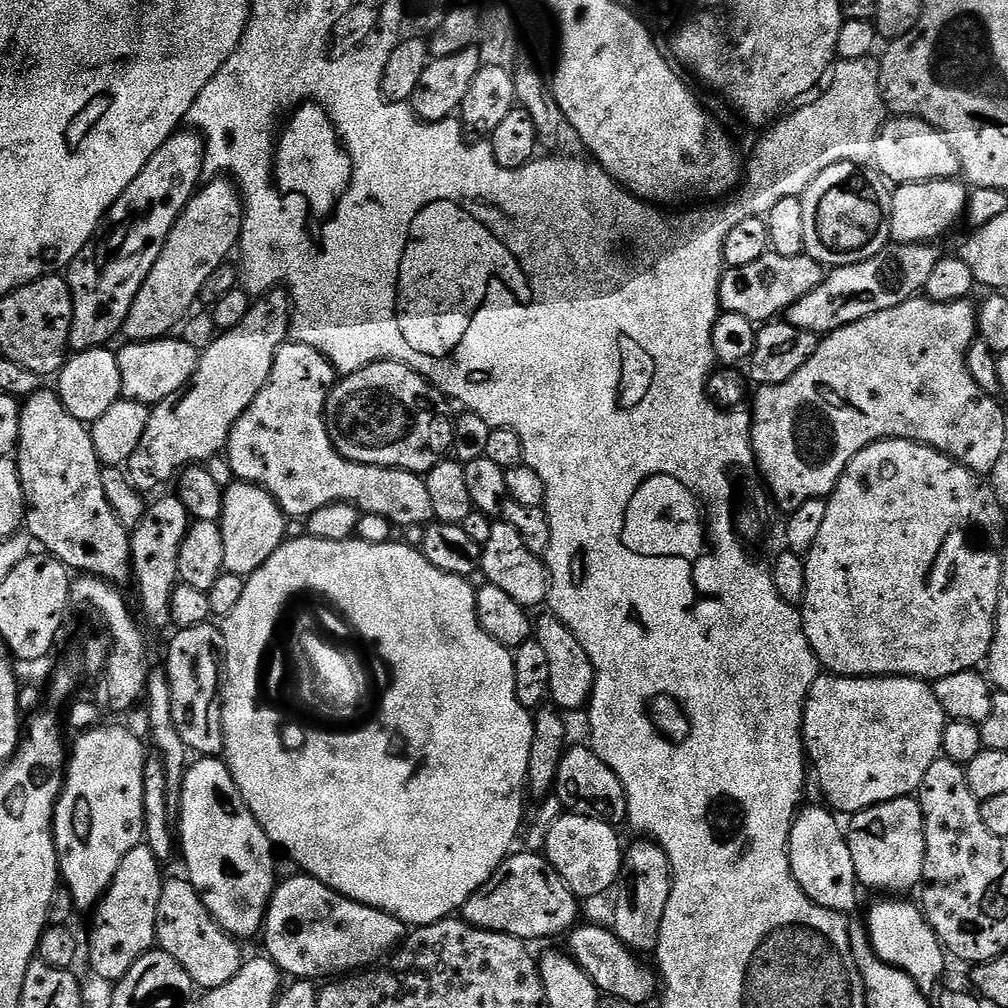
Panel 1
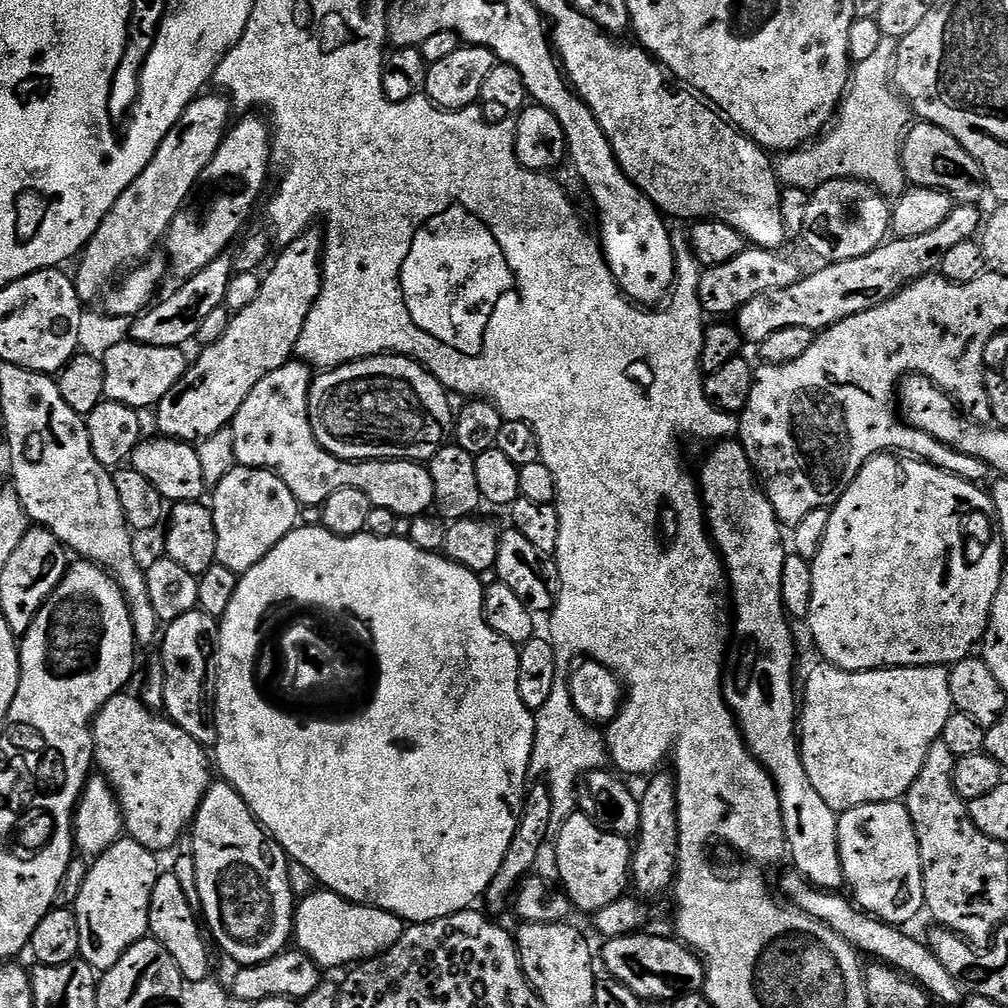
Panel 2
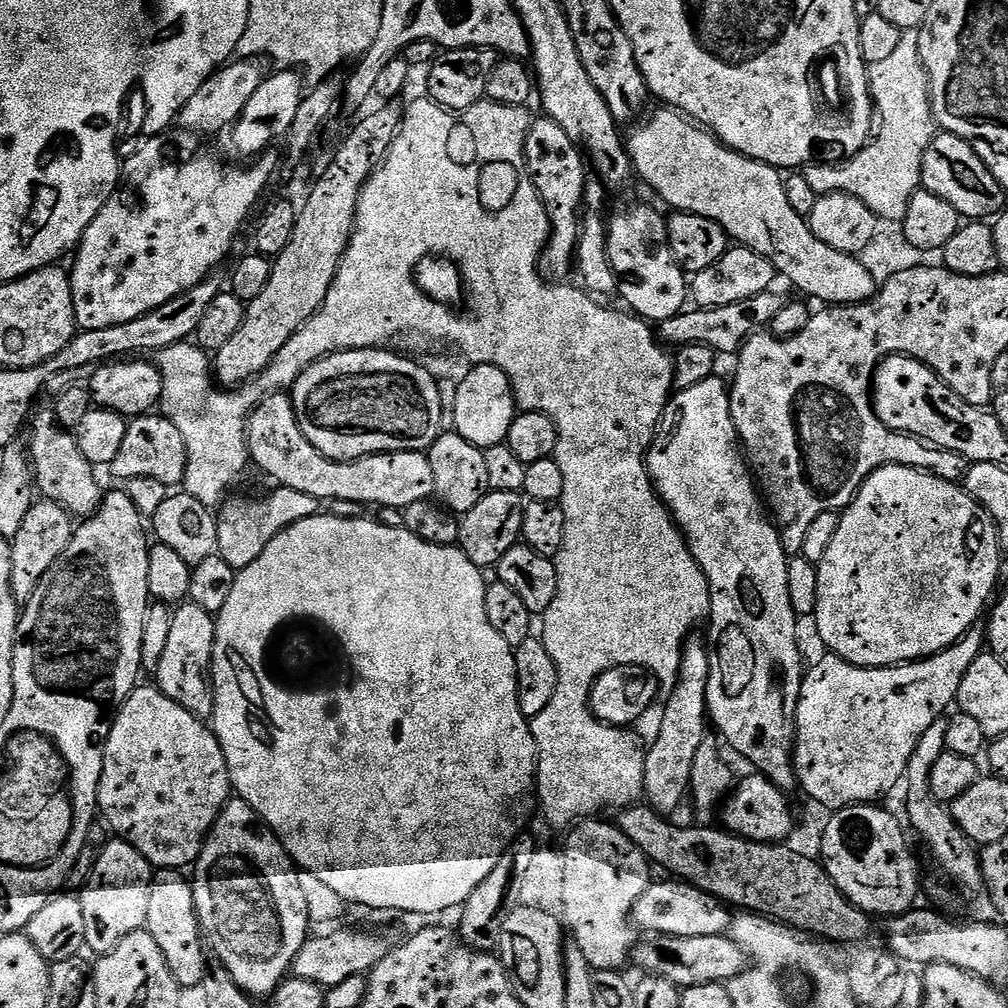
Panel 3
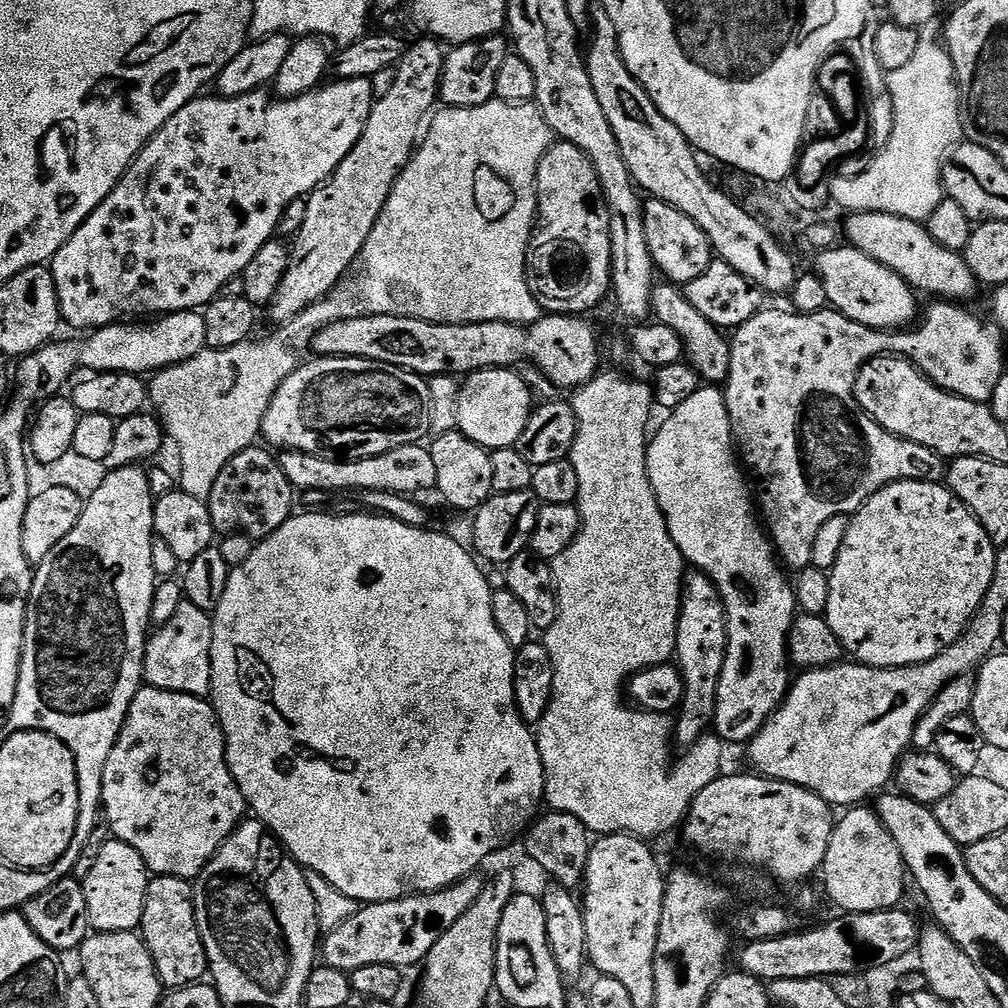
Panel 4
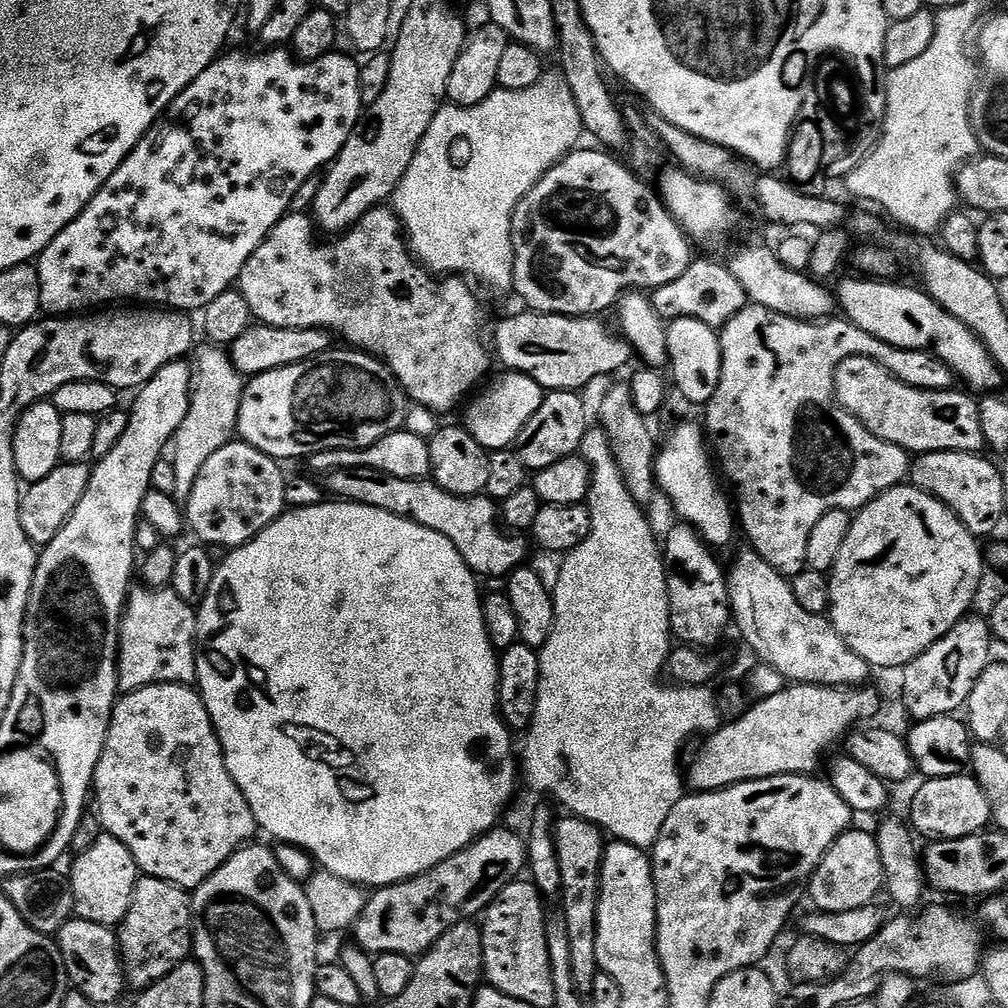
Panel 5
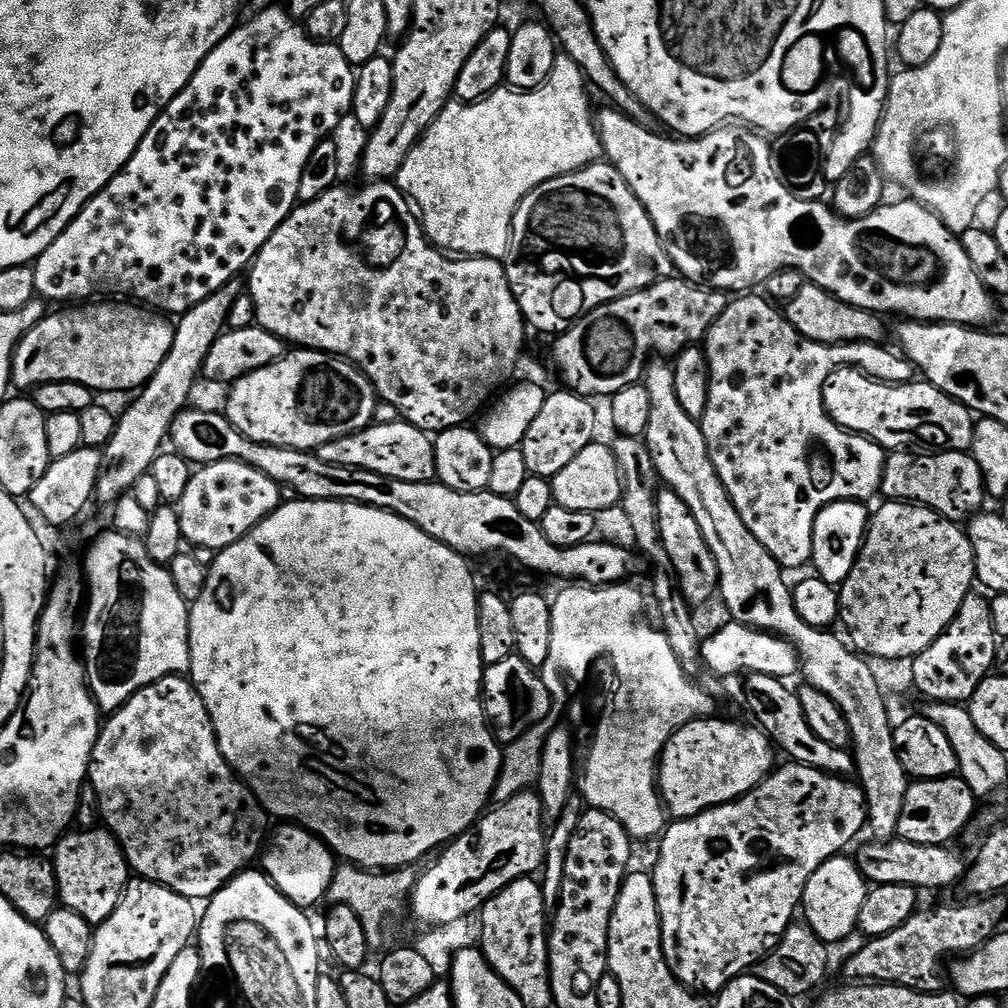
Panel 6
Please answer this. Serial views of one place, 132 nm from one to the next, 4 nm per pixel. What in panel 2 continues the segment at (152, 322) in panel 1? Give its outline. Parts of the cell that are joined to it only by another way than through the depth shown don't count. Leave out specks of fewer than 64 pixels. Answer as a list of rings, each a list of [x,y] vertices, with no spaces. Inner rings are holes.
[[[263,115],[241,116],[244,117],[240,121],[237,119],[224,133],[224,141],[218,146],[214,158],[206,170],[202,170],[194,195],[168,227],[166,260],[170,265],[171,279],[173,276],[176,282],[191,279],[203,267],[209,266],[210,262],[233,247],[234,241],[245,231],[244,223],[251,218],[252,211],[260,200],[260,191],[268,180],[273,129]]]

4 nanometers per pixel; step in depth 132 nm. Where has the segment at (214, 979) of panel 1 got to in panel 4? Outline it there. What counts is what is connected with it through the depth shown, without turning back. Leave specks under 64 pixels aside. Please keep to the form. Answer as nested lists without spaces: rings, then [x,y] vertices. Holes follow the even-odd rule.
[[[156,876],[148,881],[148,893],[139,931],[150,950],[156,973],[165,989],[201,983],[209,975],[206,950],[196,921],[196,897],[191,883],[177,876]]]

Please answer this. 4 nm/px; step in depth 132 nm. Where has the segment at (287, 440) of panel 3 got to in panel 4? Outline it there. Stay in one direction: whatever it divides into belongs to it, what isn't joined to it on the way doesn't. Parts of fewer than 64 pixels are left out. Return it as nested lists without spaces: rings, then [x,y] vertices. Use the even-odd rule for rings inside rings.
[[[423,443],[398,446],[386,454],[371,456],[365,460],[323,460],[305,452],[285,451],[279,457],[282,470],[293,489],[304,492],[373,492],[401,494],[432,492],[436,486],[434,458]]]

